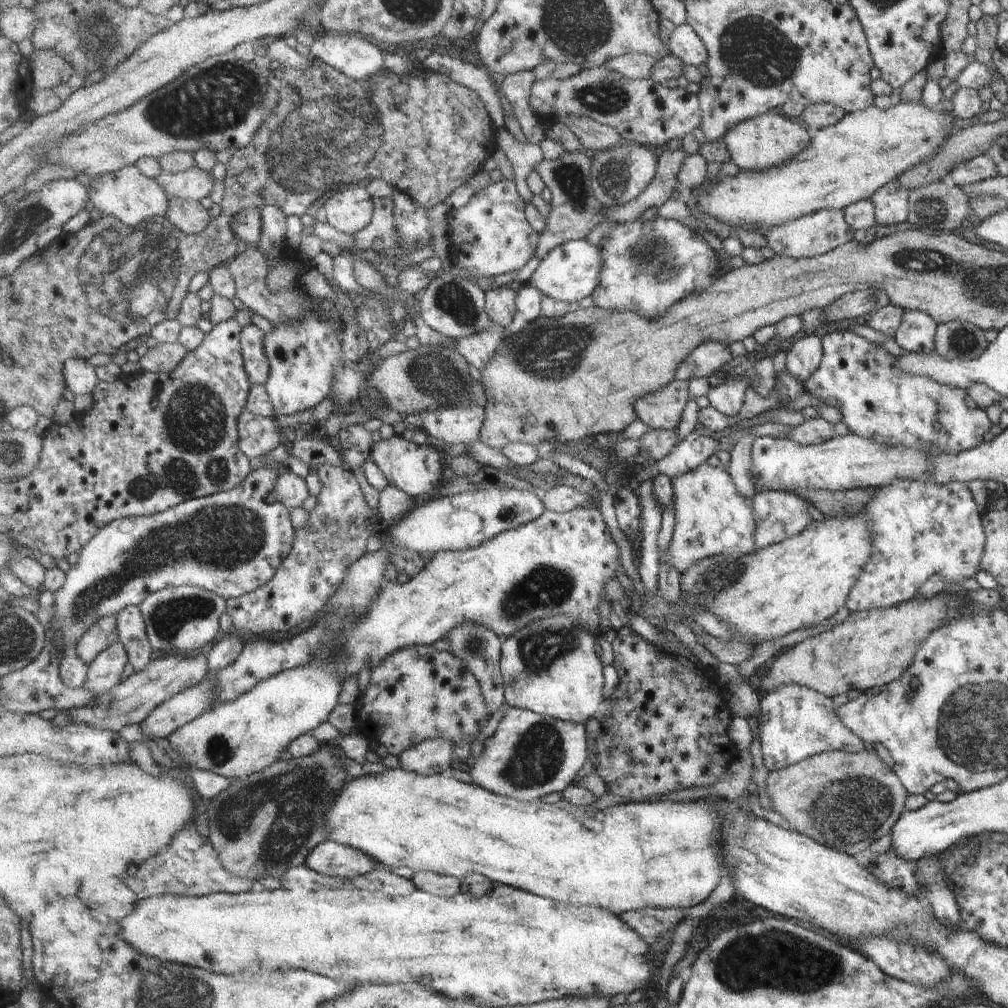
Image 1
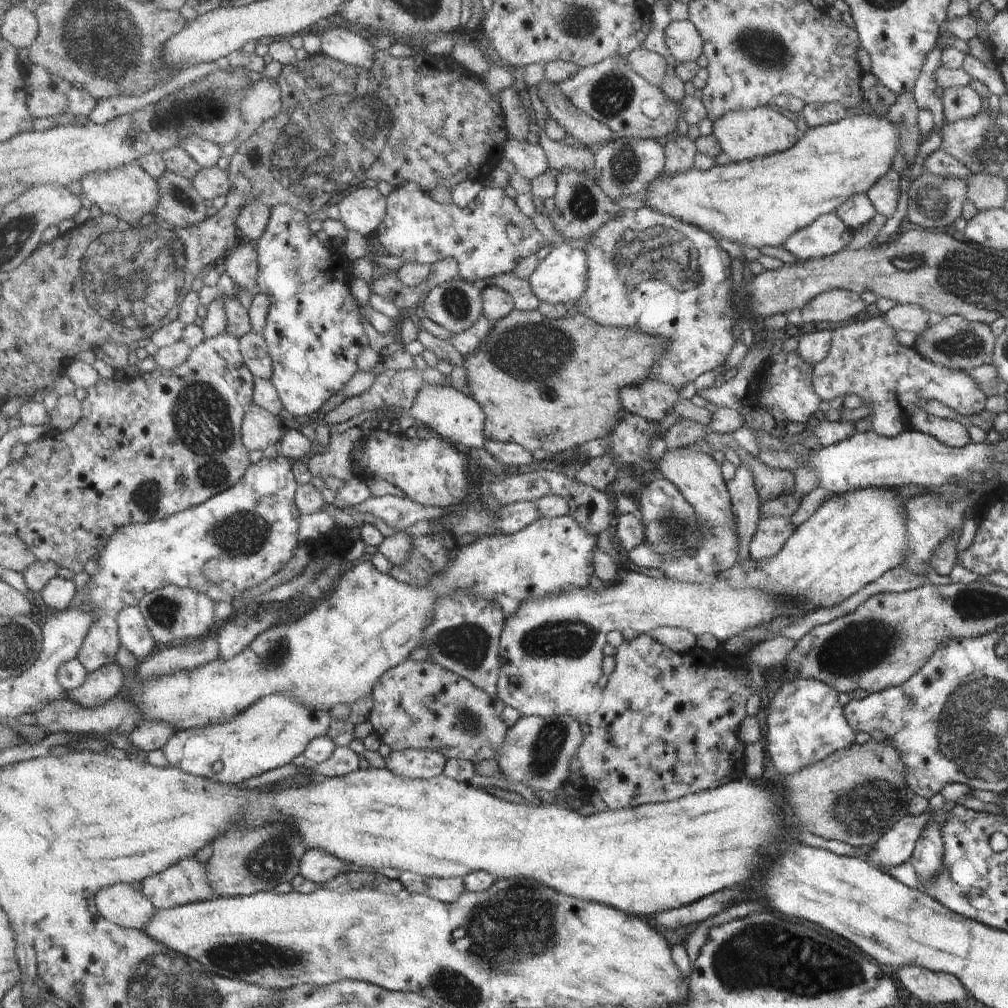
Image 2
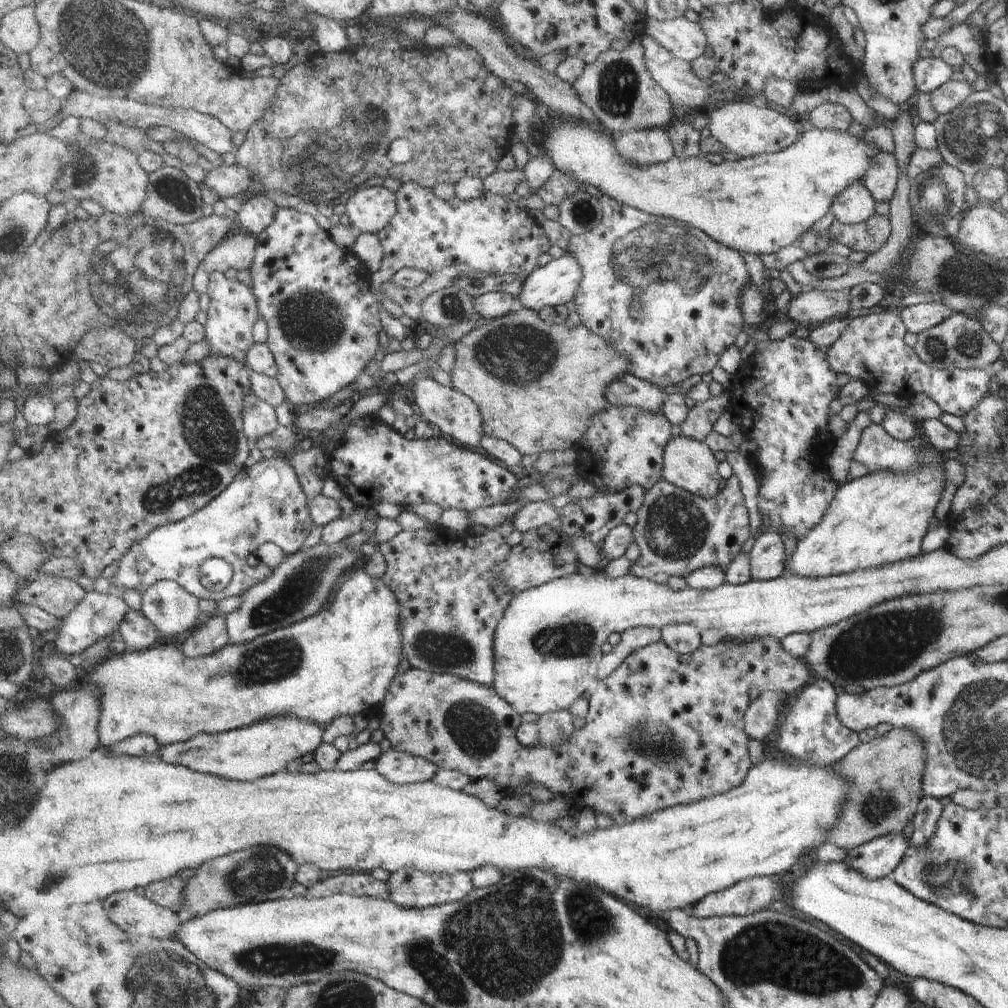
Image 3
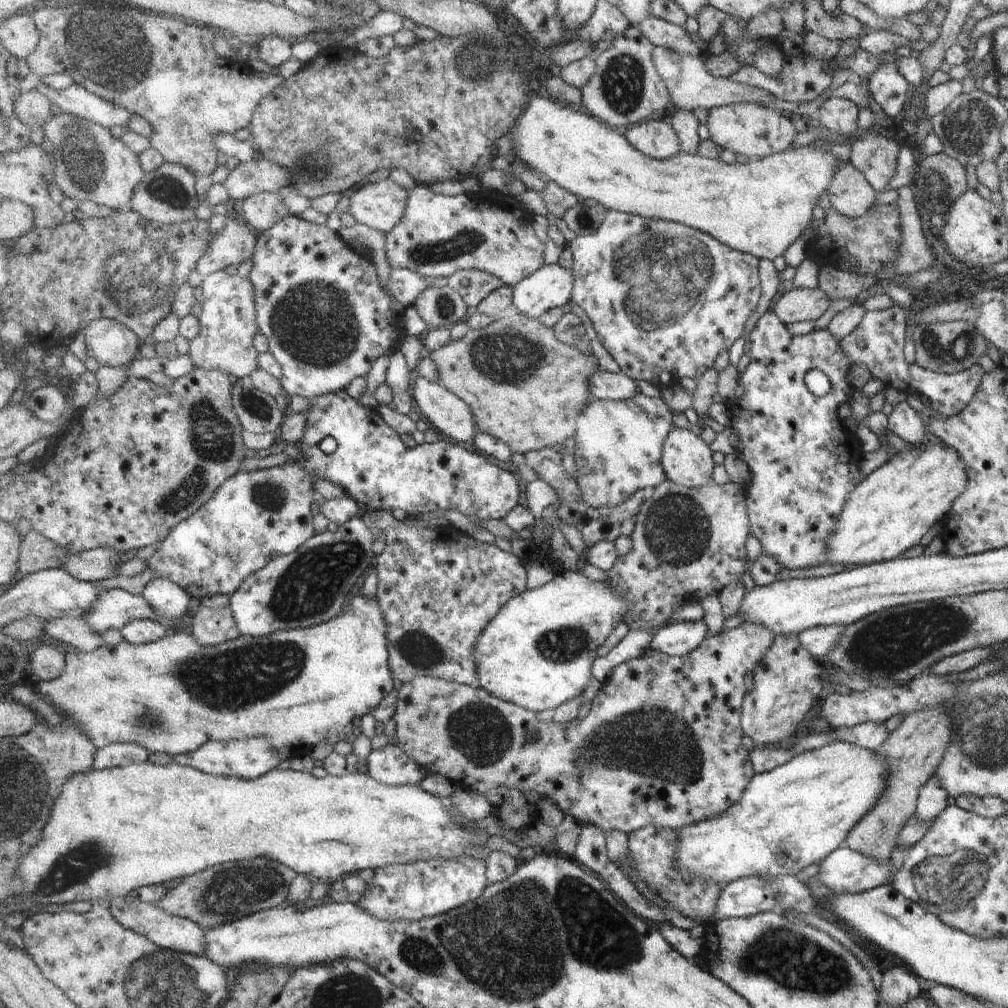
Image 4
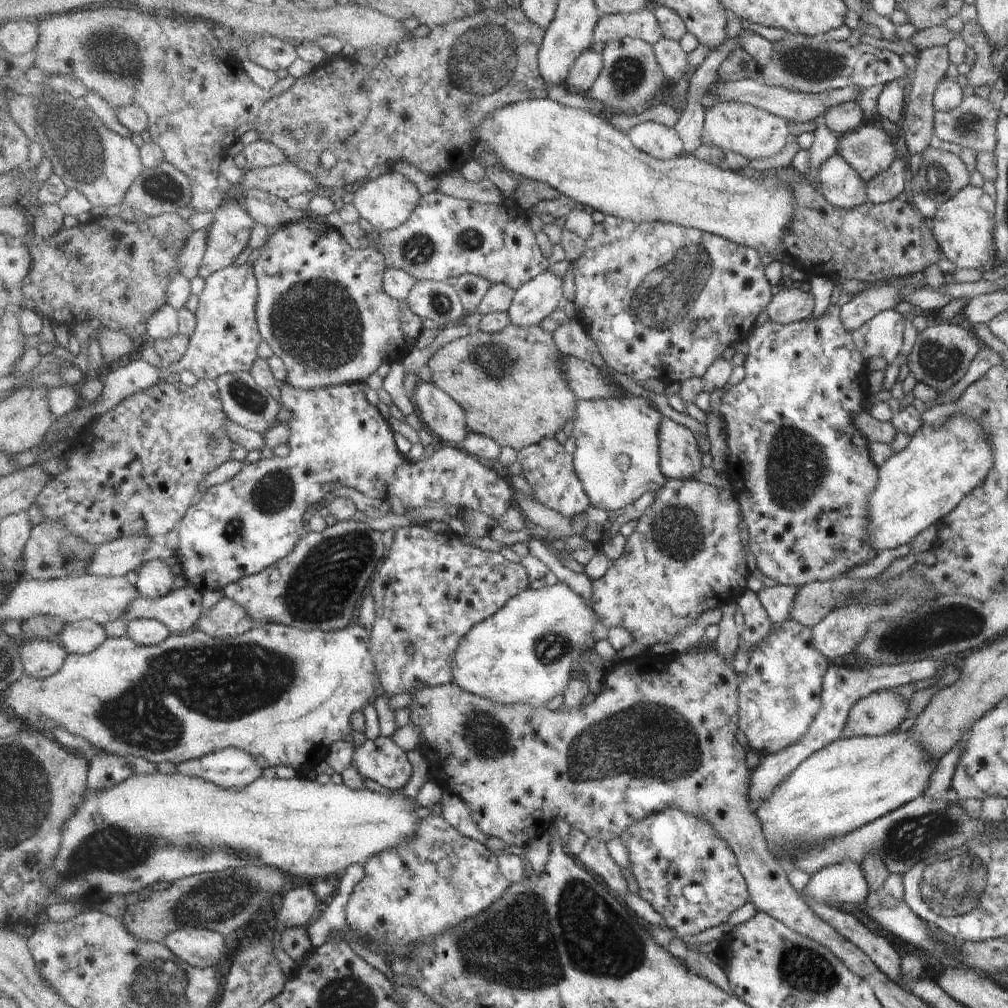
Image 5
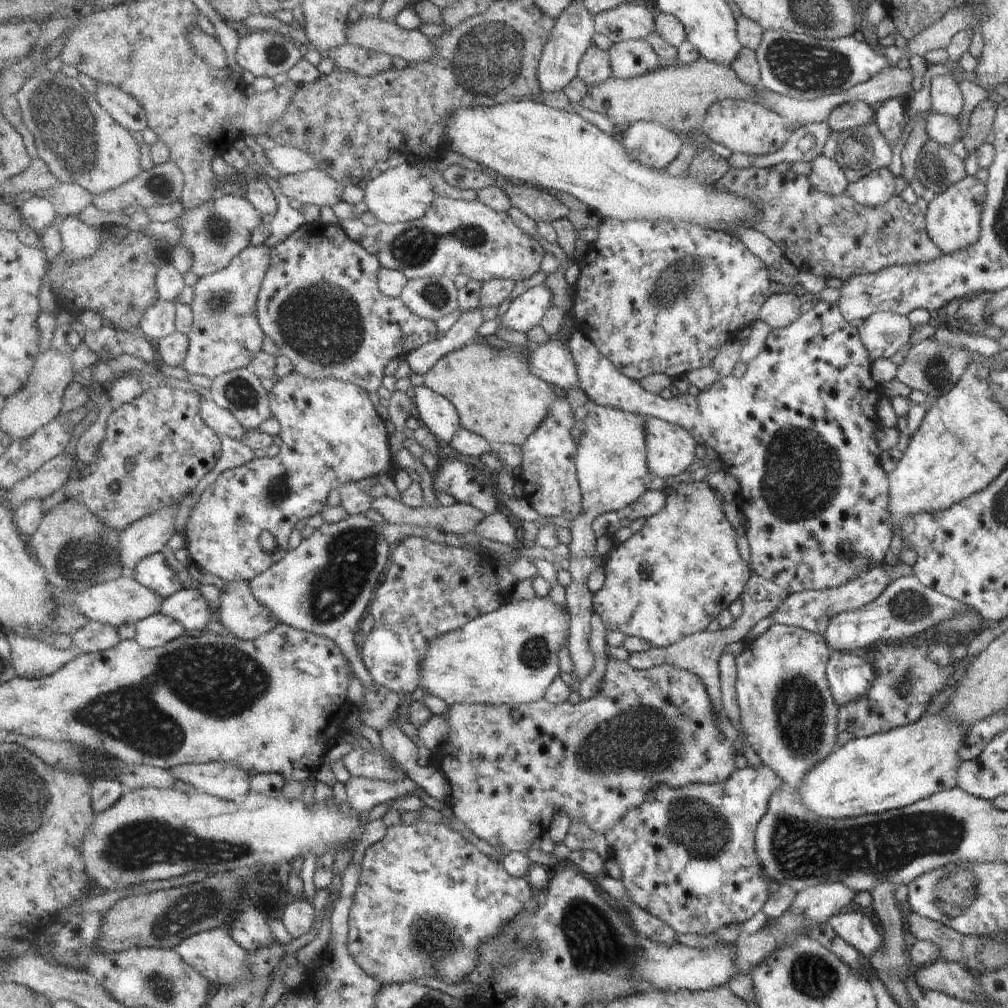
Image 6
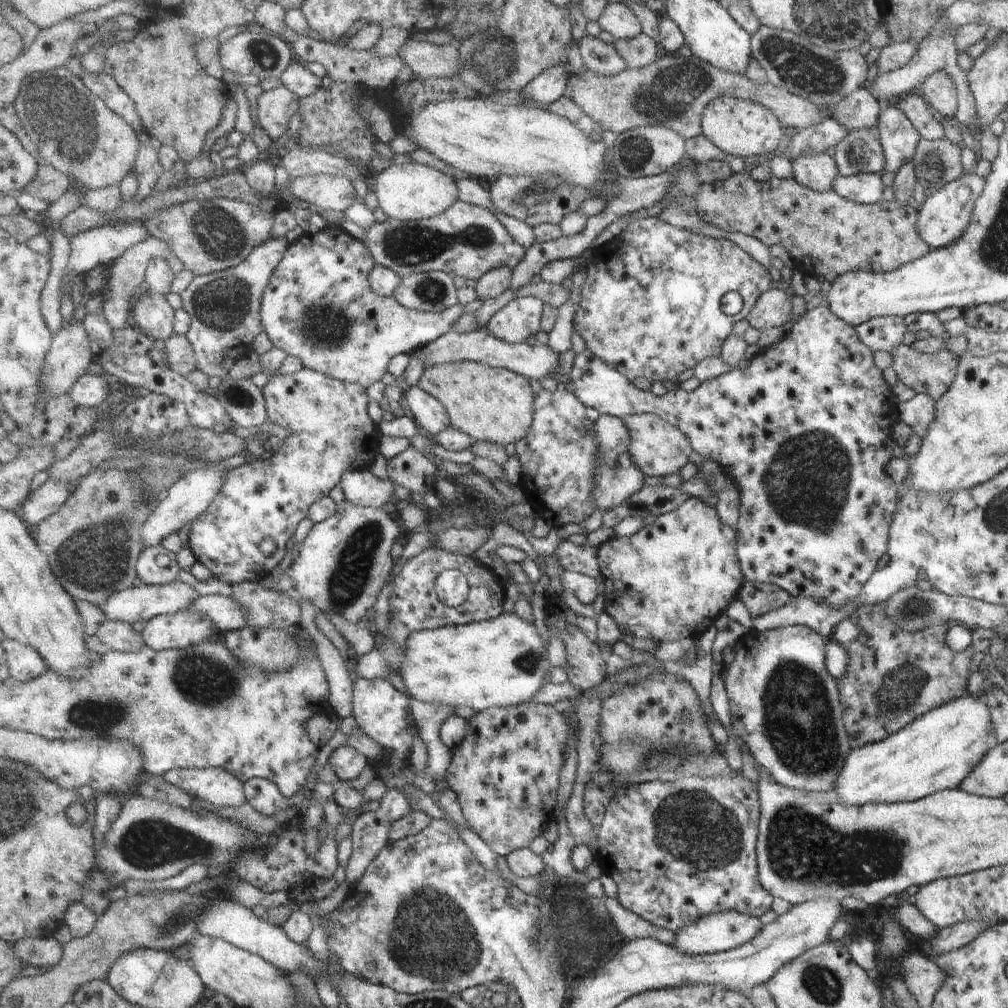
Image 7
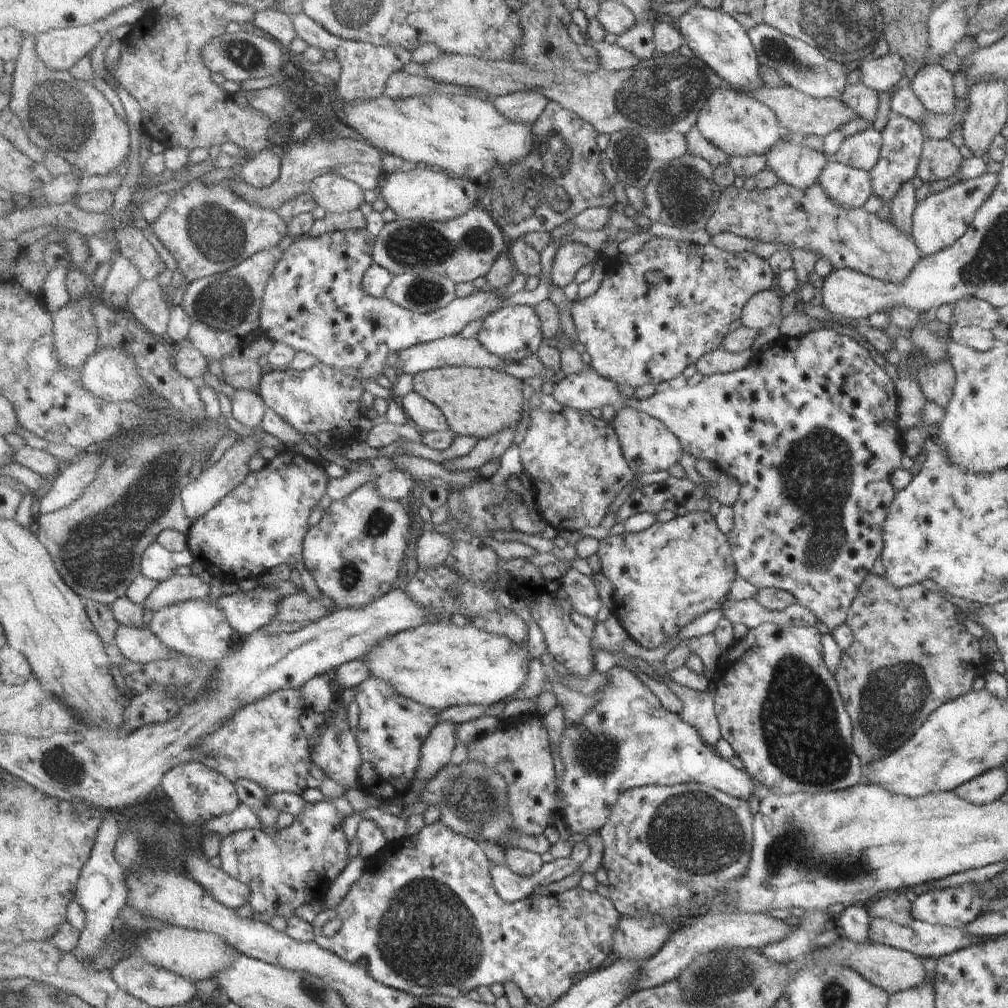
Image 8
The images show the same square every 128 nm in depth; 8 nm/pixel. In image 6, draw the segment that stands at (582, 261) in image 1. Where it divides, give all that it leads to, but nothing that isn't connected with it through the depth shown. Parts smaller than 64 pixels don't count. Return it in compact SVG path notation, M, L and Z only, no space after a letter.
M540 284L515 296L500 322L508 329L527 334L544 320L545 314L554 306L552 300L553 293Z

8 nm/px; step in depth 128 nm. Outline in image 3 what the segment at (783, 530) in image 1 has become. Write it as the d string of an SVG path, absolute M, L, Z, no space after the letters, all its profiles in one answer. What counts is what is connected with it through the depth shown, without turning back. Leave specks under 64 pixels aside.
M762 531L754 539L748 561L750 578L766 581L781 576L784 569L785 552L782 538L773 531Z

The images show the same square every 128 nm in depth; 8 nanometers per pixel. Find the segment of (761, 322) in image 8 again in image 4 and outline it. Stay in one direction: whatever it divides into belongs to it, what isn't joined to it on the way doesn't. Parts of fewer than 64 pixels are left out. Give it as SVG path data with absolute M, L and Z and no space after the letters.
M818 287L814 289L793 288L782 293L773 304L773 314L784 325L816 320L827 308L829 297Z

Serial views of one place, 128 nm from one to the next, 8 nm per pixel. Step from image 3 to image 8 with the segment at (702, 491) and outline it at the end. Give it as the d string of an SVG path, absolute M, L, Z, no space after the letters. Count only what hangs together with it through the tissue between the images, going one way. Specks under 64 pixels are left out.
M634 408L617 409L612 425L615 427L622 446L623 454L629 466L640 472L659 472L667 470L679 462L684 448L680 438L661 420Z

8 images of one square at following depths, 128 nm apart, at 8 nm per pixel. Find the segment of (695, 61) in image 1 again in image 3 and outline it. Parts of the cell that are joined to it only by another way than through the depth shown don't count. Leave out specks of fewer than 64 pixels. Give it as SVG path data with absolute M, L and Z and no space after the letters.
M686 16L662 21L647 17L646 34L652 36L676 57L692 63L704 52L707 36Z

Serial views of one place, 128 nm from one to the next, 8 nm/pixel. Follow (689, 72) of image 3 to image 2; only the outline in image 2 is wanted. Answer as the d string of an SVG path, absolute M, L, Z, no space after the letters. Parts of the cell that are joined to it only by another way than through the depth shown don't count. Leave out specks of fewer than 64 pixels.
M640 47L629 53L626 59L647 82L658 87L663 86L670 64L662 54Z

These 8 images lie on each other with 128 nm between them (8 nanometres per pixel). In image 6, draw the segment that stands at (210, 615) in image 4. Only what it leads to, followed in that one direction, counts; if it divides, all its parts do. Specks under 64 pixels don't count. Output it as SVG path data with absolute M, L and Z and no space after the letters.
M247 581L224 585L219 612L220 621L230 630L230 634L246 641L254 641L270 633L281 623L257 600Z

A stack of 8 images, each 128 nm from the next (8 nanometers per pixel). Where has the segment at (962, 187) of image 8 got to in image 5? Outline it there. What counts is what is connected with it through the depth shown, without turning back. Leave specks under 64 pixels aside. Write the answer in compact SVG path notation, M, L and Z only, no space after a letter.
M970 182L936 206L933 218L929 219L930 233L945 258L956 268L977 268L993 262L994 210L994 199Z

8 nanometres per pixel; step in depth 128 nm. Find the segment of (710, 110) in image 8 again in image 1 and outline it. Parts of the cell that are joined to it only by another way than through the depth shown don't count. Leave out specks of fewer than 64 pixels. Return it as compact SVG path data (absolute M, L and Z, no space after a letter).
M771 111L741 121L719 138L726 146L730 161L743 171L762 171L782 165L782 162L801 152L809 139L809 132L803 127Z

